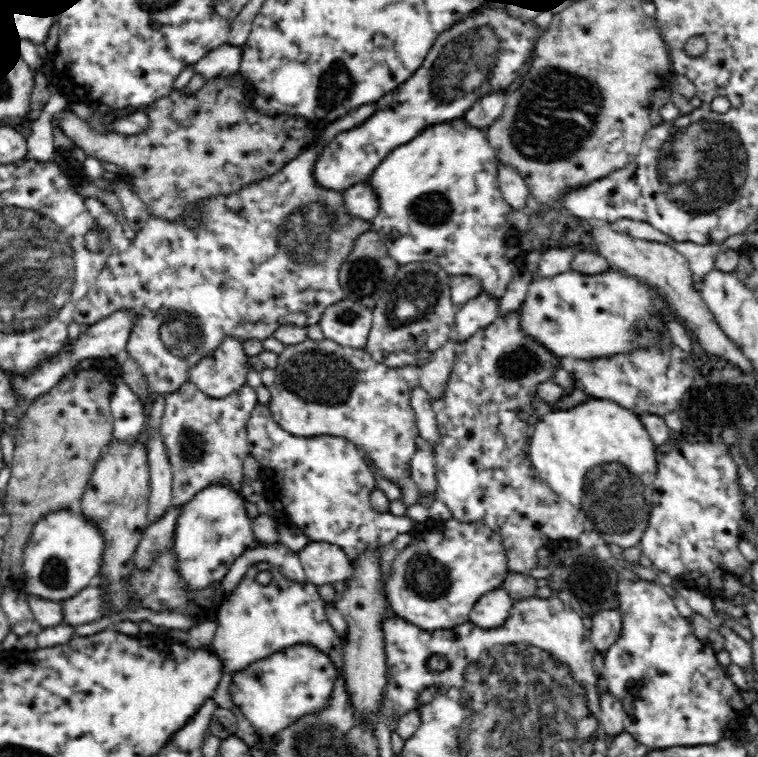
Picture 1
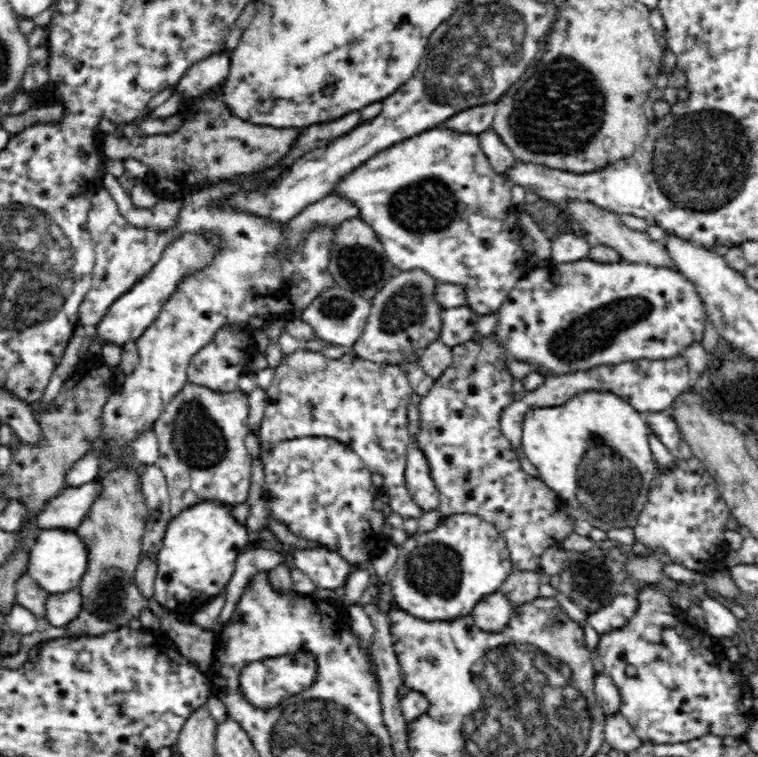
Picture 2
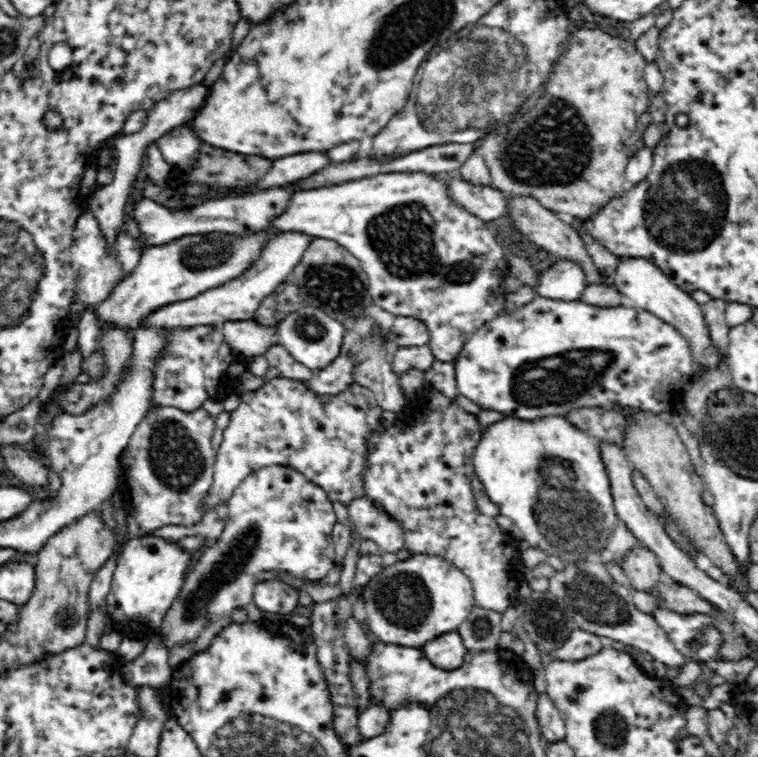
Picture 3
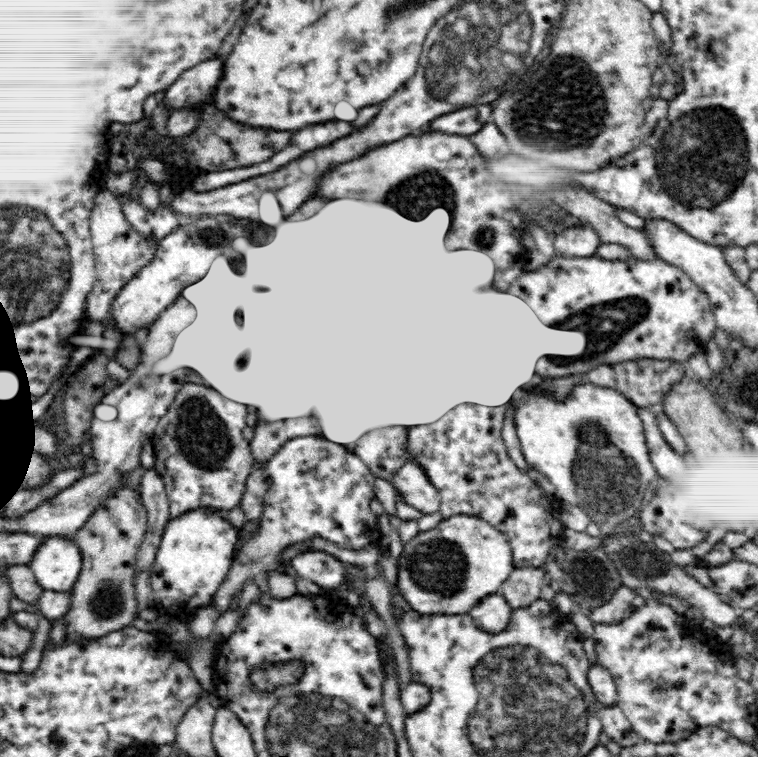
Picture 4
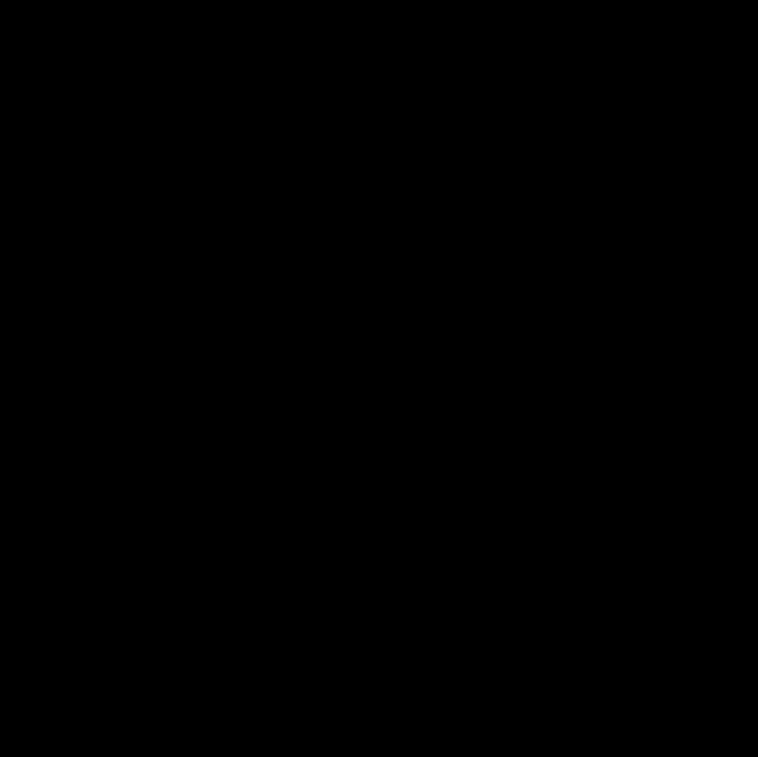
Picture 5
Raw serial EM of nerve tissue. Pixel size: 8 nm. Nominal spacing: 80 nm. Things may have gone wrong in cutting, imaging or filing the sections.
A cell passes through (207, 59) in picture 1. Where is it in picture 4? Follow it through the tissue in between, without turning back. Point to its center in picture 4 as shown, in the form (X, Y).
(197, 85)

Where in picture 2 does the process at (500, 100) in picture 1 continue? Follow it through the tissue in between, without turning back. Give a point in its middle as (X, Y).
(478, 119)

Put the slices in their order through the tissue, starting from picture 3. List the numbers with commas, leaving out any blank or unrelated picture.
3, 4, 2, 1

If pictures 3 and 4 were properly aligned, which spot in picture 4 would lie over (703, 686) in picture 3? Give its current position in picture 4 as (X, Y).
(747, 632)

